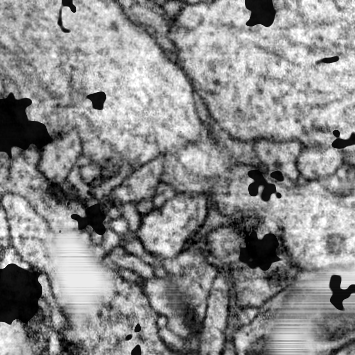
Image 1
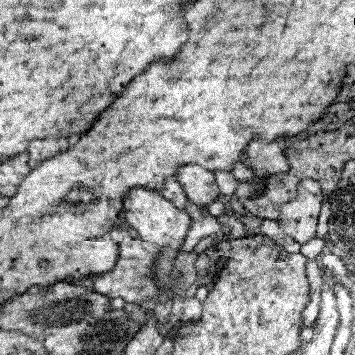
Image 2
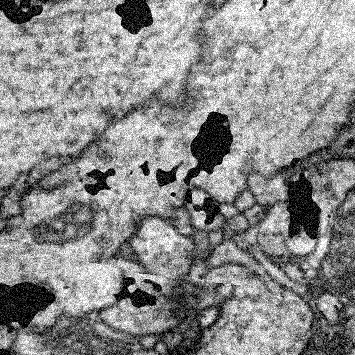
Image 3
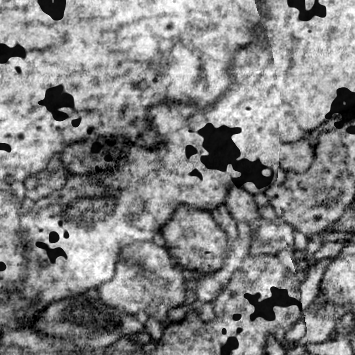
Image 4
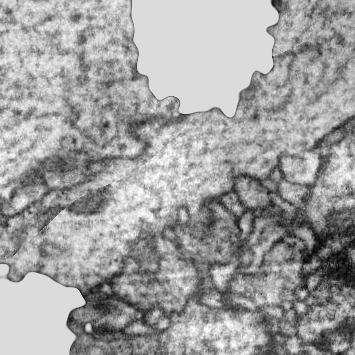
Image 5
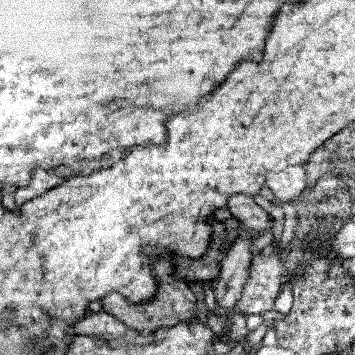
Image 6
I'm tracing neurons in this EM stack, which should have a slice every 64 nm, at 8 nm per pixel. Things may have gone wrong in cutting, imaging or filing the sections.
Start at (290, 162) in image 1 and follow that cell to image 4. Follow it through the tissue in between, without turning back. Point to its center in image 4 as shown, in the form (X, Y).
(83, 157)

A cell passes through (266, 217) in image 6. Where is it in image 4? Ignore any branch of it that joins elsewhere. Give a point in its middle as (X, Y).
(242, 207)

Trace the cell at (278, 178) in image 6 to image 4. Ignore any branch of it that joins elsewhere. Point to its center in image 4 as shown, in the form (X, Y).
(298, 157)

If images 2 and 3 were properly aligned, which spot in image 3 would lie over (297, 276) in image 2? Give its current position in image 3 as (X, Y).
(297, 308)

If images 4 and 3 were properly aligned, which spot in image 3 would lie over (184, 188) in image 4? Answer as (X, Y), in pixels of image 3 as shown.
(155, 205)

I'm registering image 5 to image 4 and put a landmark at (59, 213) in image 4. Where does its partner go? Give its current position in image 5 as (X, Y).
(34, 226)

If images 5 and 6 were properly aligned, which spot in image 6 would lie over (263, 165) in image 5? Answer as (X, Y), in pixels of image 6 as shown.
(249, 176)

